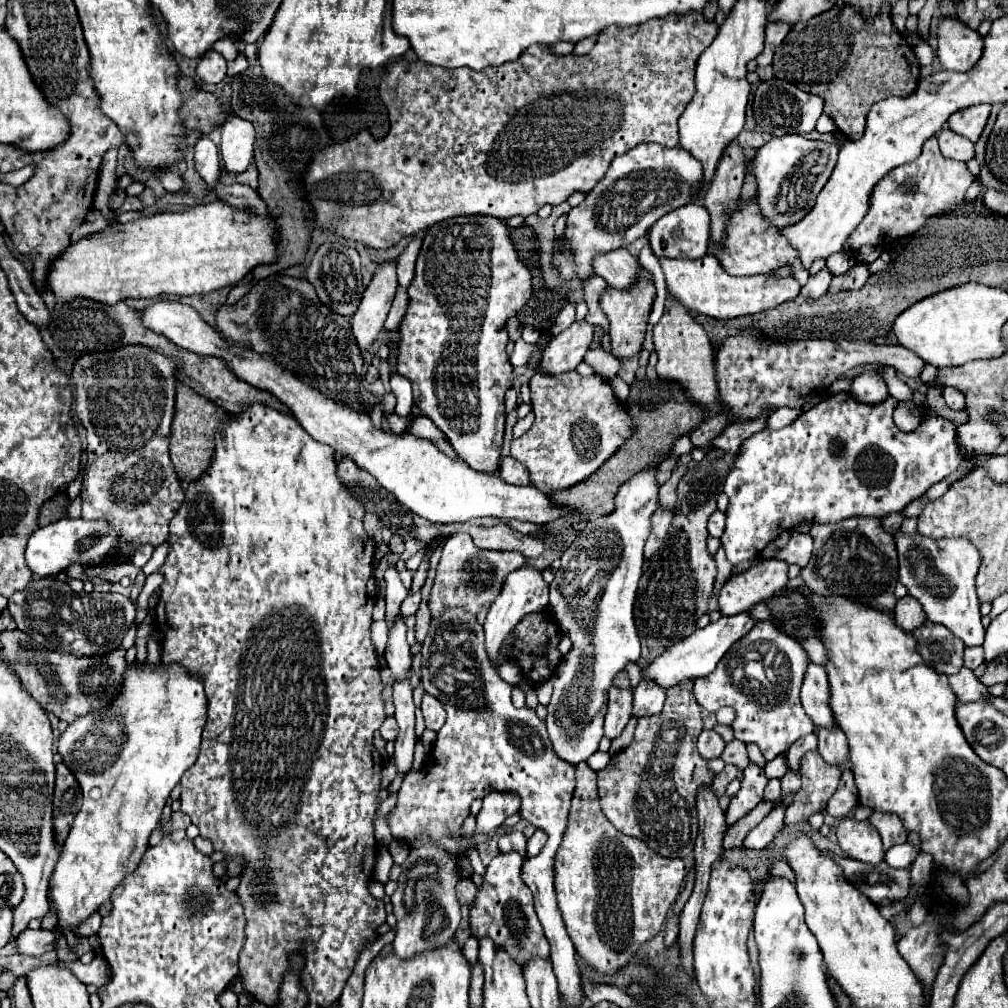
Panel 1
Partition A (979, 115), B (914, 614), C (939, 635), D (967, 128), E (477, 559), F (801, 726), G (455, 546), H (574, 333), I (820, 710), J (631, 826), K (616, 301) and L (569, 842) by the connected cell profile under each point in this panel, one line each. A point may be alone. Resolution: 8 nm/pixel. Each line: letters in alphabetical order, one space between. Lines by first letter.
A D
B
C
E G
F
H
I
J
K
L

